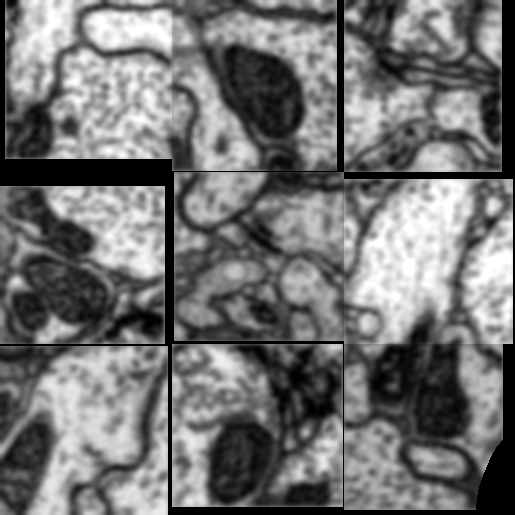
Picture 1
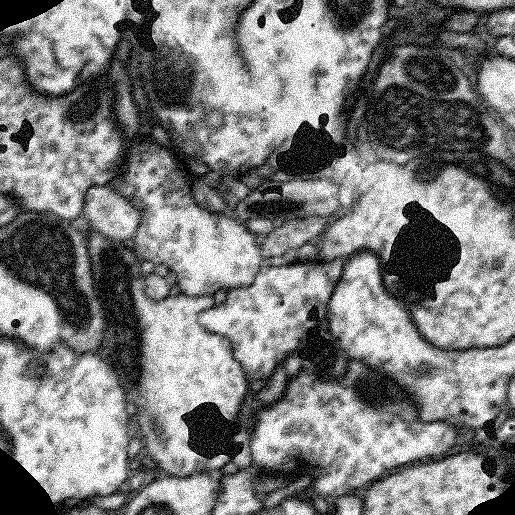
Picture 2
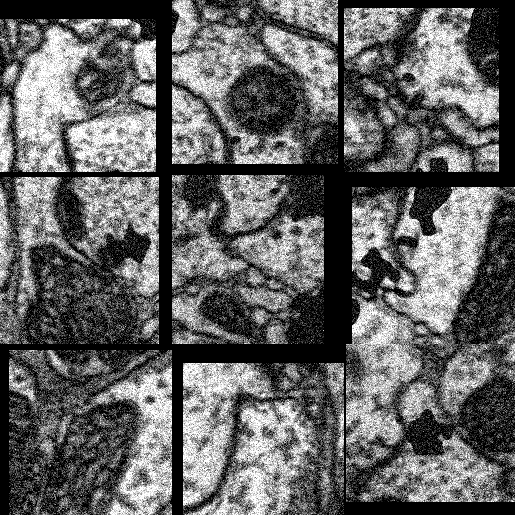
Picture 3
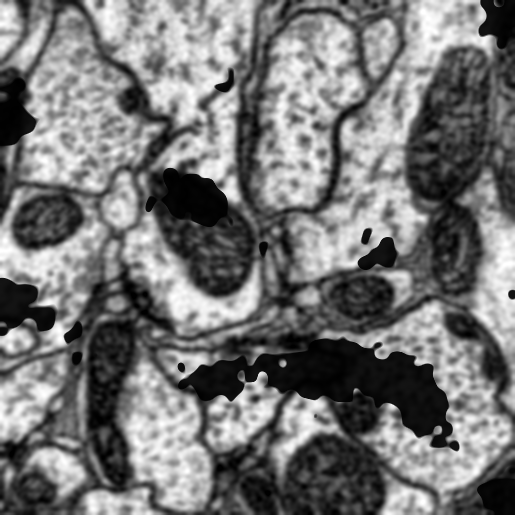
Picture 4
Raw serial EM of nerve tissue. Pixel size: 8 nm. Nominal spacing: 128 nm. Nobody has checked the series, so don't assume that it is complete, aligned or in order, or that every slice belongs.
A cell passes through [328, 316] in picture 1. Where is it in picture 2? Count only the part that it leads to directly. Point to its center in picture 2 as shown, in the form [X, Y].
[207, 252]

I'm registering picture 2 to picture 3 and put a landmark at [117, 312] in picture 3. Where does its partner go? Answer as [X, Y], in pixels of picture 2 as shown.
[391, 135]

